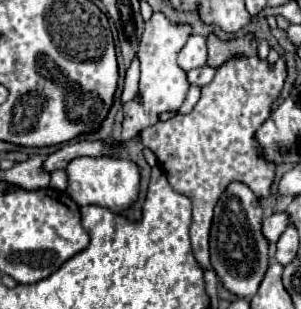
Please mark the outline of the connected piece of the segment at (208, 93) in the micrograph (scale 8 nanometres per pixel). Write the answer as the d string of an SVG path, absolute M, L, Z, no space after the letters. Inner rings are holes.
M239 55L217 69L215 79L203 87L201 99L191 113L175 115L169 121L159 121L141 131L143 145L157 155L169 185L193 203L195 223L191 223L191 247L201 269L211 269L209 229L213 207L225 187L231 181L243 181L257 197L269 195L275 177L275 163L263 161L253 135L257 127L269 119L271 103L281 93L285 77L285 63L281 59L271 67L259 57Z

